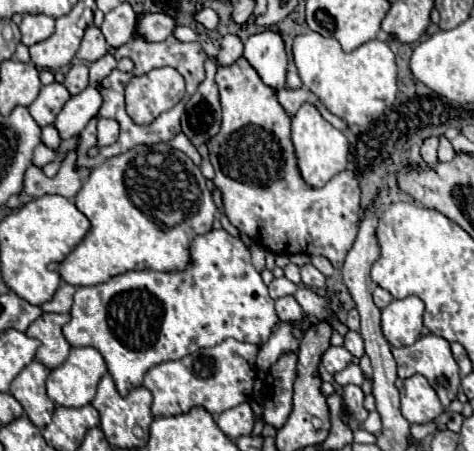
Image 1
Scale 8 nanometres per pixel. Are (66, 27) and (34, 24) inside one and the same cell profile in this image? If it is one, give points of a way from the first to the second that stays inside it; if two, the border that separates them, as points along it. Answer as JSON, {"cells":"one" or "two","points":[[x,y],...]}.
{"cells":"two","points":[[29,47],[53,35],[56,18]]}

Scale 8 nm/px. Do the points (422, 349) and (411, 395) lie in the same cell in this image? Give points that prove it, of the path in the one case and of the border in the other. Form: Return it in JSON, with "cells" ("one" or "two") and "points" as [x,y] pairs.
{"cells":"two","points":[[402,382],[413,375],[422,375],[437,392],[445,409]]}

